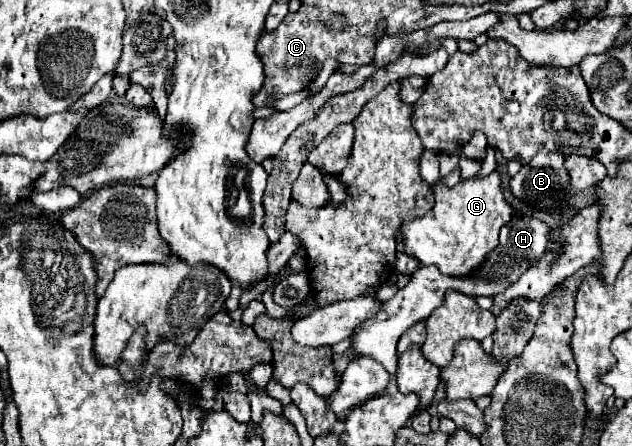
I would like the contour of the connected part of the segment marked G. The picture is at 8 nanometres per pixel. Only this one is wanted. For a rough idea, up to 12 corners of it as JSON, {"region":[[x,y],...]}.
{"region":[[501,174],[437,180],[405,250],[467,276],[513,214]]}

